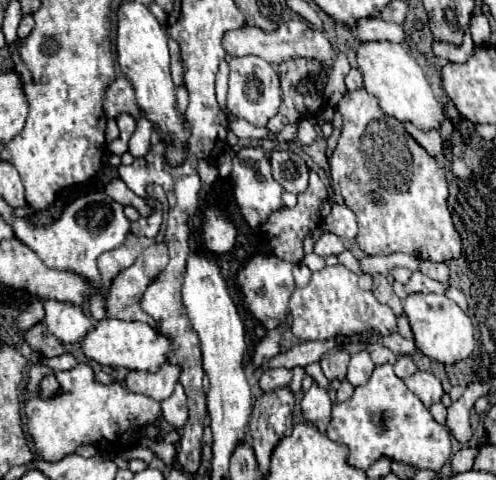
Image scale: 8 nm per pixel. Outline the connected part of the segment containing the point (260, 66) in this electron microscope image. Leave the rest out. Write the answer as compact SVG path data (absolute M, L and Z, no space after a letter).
M241 56L241 58L233 58L231 60L231 78L229 78L229 92L227 92L227 108L233 116L247 120L255 126L265 126L269 122L269 118L273 118L277 114L282 104L281 89L279 75L273 64L267 64L263 58L259 56Z

